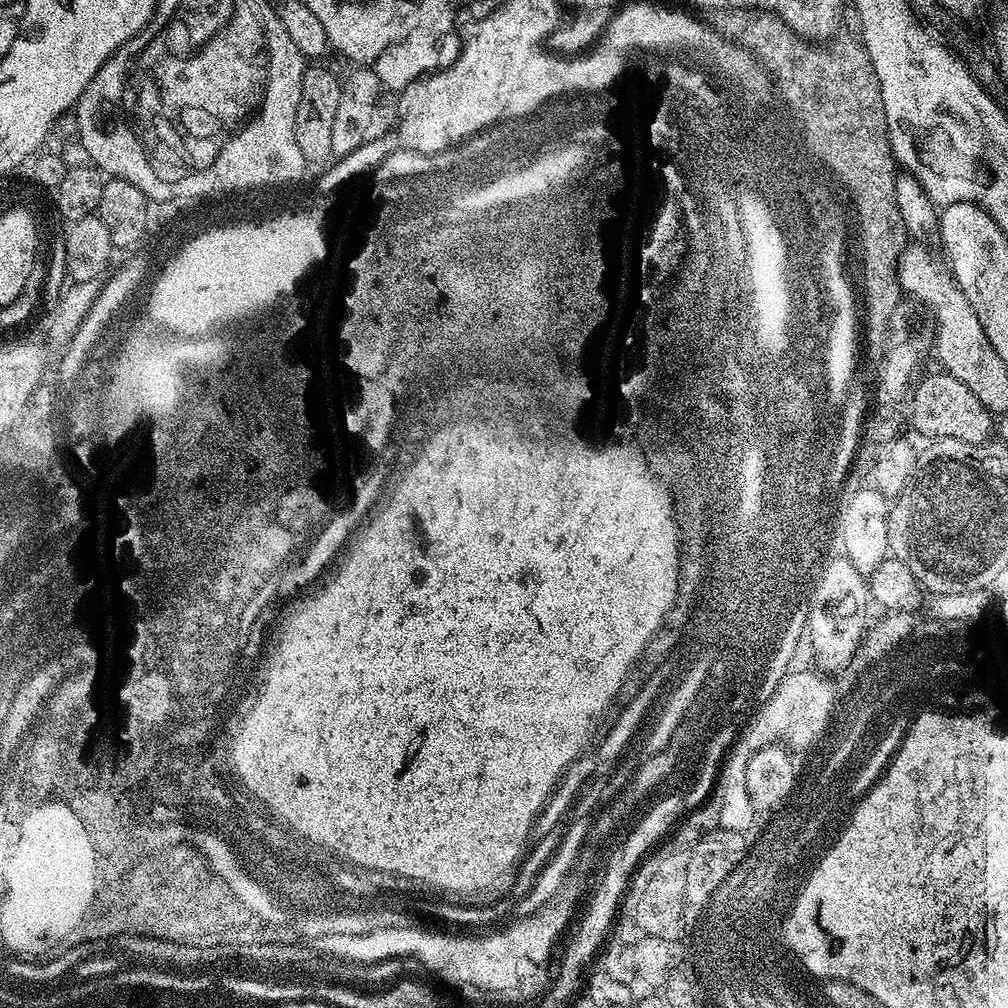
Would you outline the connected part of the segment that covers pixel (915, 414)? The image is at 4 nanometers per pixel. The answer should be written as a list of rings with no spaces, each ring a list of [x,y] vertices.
[[[937,370],[933,376],[926,377],[922,382],[920,380],[911,393],[911,399],[911,427],[916,427],[922,435],[928,436],[927,438],[954,438],[962,442],[983,444],[991,437],[988,436],[991,432],[993,435],[993,413],[988,412],[986,406],[982,406],[982,402],[978,402],[978,398],[966,386],[962,386],[958,378],[948,375],[943,370]]]

